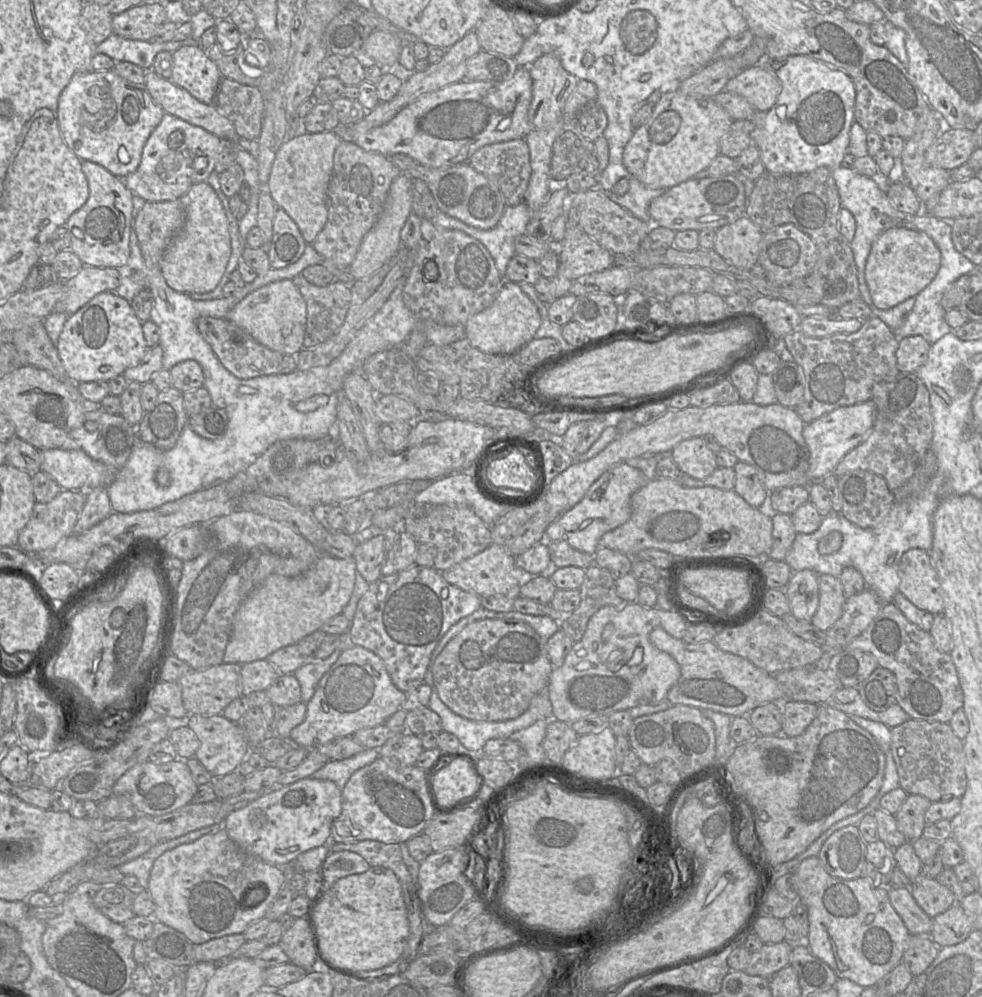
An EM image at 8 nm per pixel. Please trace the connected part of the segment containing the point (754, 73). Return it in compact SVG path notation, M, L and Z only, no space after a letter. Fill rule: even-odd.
M757 64L731 78L725 90L745 98L756 111L767 111L775 104L782 85L772 71Z

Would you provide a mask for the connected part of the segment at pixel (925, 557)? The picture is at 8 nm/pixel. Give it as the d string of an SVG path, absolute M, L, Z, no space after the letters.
M919 548L906 551L900 559L898 575L898 592L912 604L933 615L943 613L942 589L929 552Z

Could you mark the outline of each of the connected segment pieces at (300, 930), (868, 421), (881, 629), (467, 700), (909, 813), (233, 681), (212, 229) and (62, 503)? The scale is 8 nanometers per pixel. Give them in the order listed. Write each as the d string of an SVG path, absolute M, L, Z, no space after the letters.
M303 917L295 918L293 925L283 933L278 944L288 956L290 963L302 967L307 972L317 968L317 956Z
M870 399L859 404L838 407L830 413L823 415L809 424L806 424L803 429L803 437L810 452L809 468L807 470L807 477L809 480L811 482L821 482L825 476L832 474L843 457L866 438L873 428L875 420L876 405Z
M893 603L884 604L877 617L845 649L856 649L872 654L878 665L890 670L896 677L896 702L912 719L948 723L953 714L963 706L963 692L957 670L950 653L940 652L934 645L929 631L923 631L907 620Z
M482 619L466 625L445 645L436 657L432 667L432 677L441 701L455 714L475 721L504 721L515 719L522 715L529 707L532 698L549 684L553 665L547 651L547 640L541 637L525 622L507 622L501 619Z
M907 795L895 814L897 827L908 842L920 838L926 825L924 815L932 802L922 795Z
M221 663L204 670L191 670L178 681L182 690L182 701L188 714L219 715L226 706L242 696L241 664Z
M206 181L192 185L179 199L185 209L185 222L165 249L158 268L173 290L188 295L208 293L219 283L231 254L225 212L216 192Z
M63 489L50 502L36 502L28 523L19 534L17 546L28 554L37 554L45 549L53 548L62 538L73 533L85 502L85 491Z

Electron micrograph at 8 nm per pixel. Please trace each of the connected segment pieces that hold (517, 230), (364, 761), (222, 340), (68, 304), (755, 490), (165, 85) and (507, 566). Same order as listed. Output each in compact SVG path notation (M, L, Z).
M524 202L506 206L499 222L488 230L474 228L440 211L431 221L435 226L462 231L482 243L494 260L499 274L505 279L507 265L515 255L514 240L526 233L526 227L536 212L531 211Z
M379 748L364 749L349 758L329 760L310 777L321 780L331 780L342 789L354 772L372 763L378 757Z
M201 316L197 319L196 324L202 337L210 345L221 364L239 379L288 374L296 370L295 355L281 354L270 350L226 318Z
M83 266L70 279L65 281L64 297L57 303L54 311L72 315L86 305L94 296L102 292L115 292L119 286L119 271L110 267Z
M743 461L734 466L734 491L750 506L759 509L766 498L766 488L759 479L756 469Z
M153 69L145 71L145 87L154 102L161 106L165 113L199 126L220 140L237 142L239 137L234 125L214 104L200 102L187 90L158 75Z
M491 543L478 554L461 561L448 570L440 571L443 578L466 592L477 596L511 596L527 578L526 573L515 563L515 556L502 546Z

